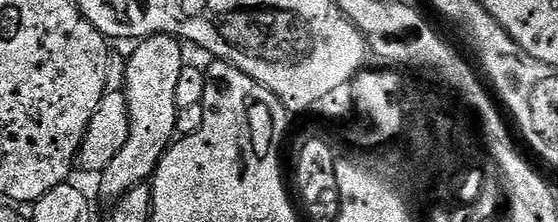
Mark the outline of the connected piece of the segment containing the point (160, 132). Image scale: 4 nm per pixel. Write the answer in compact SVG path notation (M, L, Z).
M155 34L152 38L143 39L140 46L128 58L128 67L124 70L124 101L128 104L128 139L122 144L122 152L110 160L110 164L101 170L98 175L100 181L100 194L109 200L121 198L130 188L143 186L156 172L156 165L173 140L177 137L176 117L180 114L178 108L178 76L182 76L182 68L186 65L184 58L185 47L181 39L170 34Z

